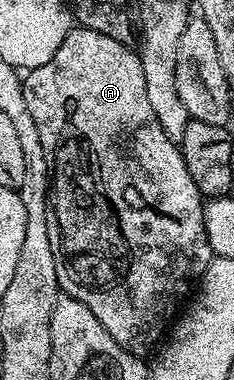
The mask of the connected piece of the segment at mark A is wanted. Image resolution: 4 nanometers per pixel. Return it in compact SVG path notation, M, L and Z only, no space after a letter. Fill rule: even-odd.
M73 26L63 38L62 45L55 51L55 56L46 65L24 73L21 89L23 102L27 102L27 111L31 113L31 118L35 118L39 142L43 142L45 156L51 165L51 212L55 217L56 231L59 233L55 240L55 274L58 289L73 300L83 302L83 306L87 306L87 310L91 310L91 314L95 314L95 318L103 322L103 330L107 330L107 334L111 334L111 338L115 338L121 348L126 348L134 356L144 357L145 351L164 334L165 327L167 332L171 321L182 307L181 299L190 295L191 289L204 276L207 266L213 263L215 257L205 233L203 197L183 162L180 147L165 133L159 118L155 116L155 110L151 108L151 101L147 98L147 82L143 82L141 60L124 40L107 38L107 34Z

